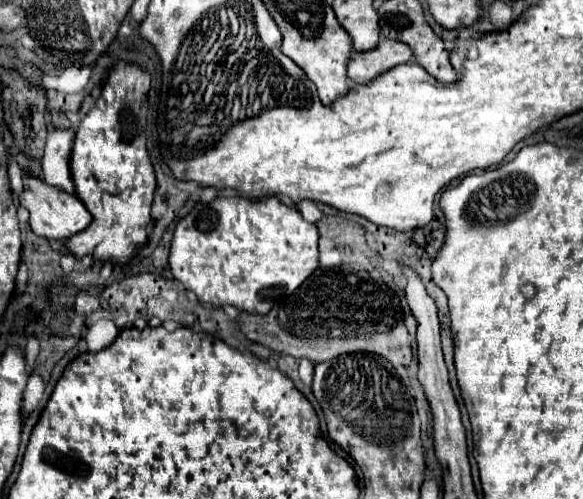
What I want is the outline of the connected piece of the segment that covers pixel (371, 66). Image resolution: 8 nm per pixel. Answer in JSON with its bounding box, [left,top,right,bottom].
[347,37,413,85]

